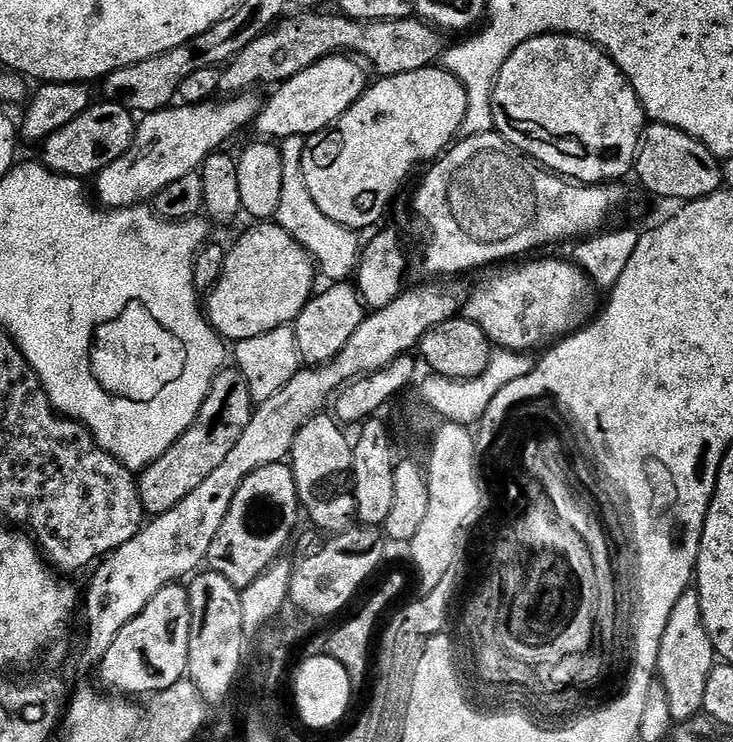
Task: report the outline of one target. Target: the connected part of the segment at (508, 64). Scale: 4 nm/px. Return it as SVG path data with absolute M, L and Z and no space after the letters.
M563 34L530 38L506 58L492 86L490 115L495 131L506 138L506 142L549 172L571 178L577 184L606 184L619 181L627 172L629 175L646 127L644 108L634 86L630 86L626 74L622 74L607 52L581 36Z

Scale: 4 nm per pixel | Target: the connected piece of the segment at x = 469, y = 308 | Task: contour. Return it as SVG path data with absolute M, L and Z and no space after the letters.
M568 258L531 260L496 270L501 272L486 277L473 292L471 289L462 305L464 319L482 326L497 349L532 354L535 348L547 349L561 338L579 332L593 319L594 288L582 269Z

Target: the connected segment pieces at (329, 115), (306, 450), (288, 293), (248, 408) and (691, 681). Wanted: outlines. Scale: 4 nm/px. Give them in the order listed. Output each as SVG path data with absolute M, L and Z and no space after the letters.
M348 54L327 56L314 62L314 66L302 70L302 74L294 74L294 78L284 81L273 91L276 93L269 100L263 101L254 121L255 135L272 142L282 142L291 136L307 138L316 132L327 132L364 93L364 71L365 65Z
M331 415L312 416L302 430L298 430L290 457L303 511L322 531L328 532L324 534L343 532L353 523L356 514L356 493L350 487L353 441L350 436L348 440L343 431L347 432Z
M256 222L251 226L253 228L249 232L244 232L237 238L233 248L229 247L225 251L222 274L207 293L206 319L212 329L228 342L257 338L278 330L279 327L291 325L298 314L302 314L317 287L316 264L305 245L290 238L290 234L286 234L286 230L282 230L282 226L275 222Z
M221 368L210 386L206 402L202 402L202 410L198 410L198 418L194 418L186 434L182 434L182 438L178 438L178 442L174 442L174 446L162 454L162 458L139 473L140 497L145 513L155 518L172 512L182 498L194 494L194 490L198 490L198 486L202 486L202 482L206 482L206 478L210 478L210 474L214 474L214 470L226 462L230 450L238 446L238 438L242 438L242 433L246 431L253 411L250 388L239 368Z
M695 590L684 592L682 598L674 602L670 622L666 622L666 630L662 630L662 642L656 663L658 683L663 686L670 702L673 721L684 721L703 713L706 678L710 678L710 670L717 663L716 650L712 647L710 634L706 634L706 626L702 622L702 606L698 594Z

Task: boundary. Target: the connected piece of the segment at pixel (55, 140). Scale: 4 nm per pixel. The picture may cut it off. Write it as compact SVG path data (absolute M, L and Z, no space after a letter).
M93 103L82 114L78 114L70 126L62 126L58 134L44 141L42 163L45 168L61 172L63 176L92 178L110 166L110 162L122 158L126 150L130 150L136 137L137 117L117 104L99 103Z

